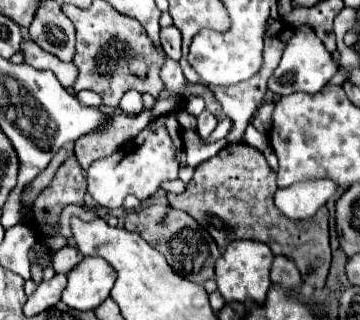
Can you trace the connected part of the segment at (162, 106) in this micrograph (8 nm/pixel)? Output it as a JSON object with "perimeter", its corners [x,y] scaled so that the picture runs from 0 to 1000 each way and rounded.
{"perimeter":[[[447,297],[431,316],[425,341],[397,341],[386,359],[347,359],[347,353],[297,359],[297,378],[275,403],[264,403],[208,441],[208,491],[225,509],[231,534],[242,534],[258,503],[319,478],[331,459],[342,459],[353,441],[364,441],[381,416],[392,416],[408,397],[408,384],[431,359],[481,347],[494,328],[492,316],[475,316]]]}

